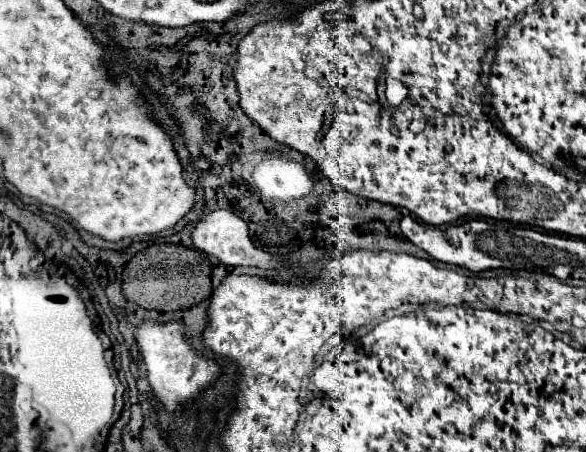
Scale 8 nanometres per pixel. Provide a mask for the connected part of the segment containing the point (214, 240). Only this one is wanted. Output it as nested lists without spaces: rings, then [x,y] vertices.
[[[213,211],[209,213],[205,219],[201,219],[193,231],[193,243],[197,249],[201,249],[207,255],[217,257],[219,261],[227,263],[227,265],[245,265],[245,267],[259,267],[265,271],[273,271],[279,269],[283,265],[283,255],[271,255],[265,253],[261,249],[257,249],[251,239],[249,239],[249,229],[247,223],[231,213],[231,211]]]

